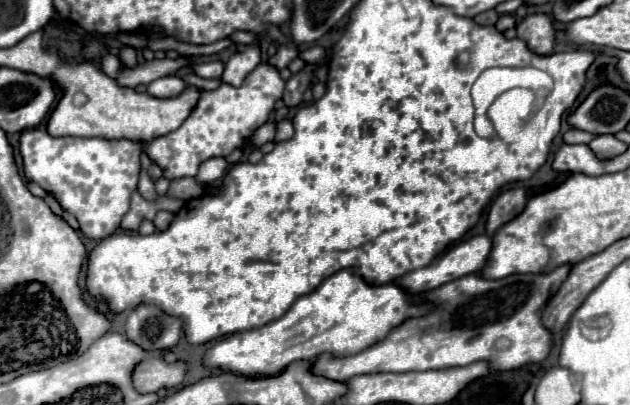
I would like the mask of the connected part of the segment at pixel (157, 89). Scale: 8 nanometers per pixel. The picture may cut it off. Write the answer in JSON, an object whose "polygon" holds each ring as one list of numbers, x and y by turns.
{"polygon":[[168,75,168,77,160,77,160,79,152,81,146,87,146,93,152,95,152,97,174,97,184,87,186,87,186,83,178,75]]}

